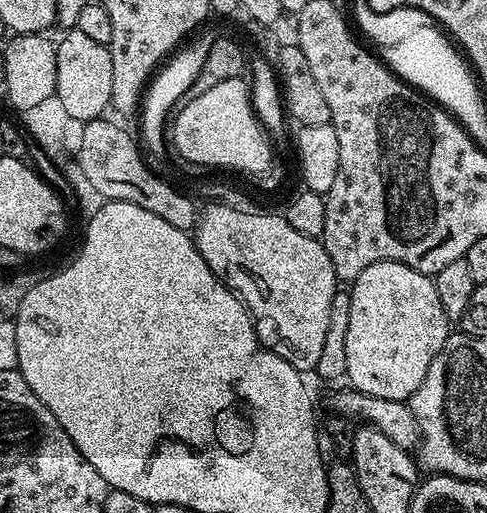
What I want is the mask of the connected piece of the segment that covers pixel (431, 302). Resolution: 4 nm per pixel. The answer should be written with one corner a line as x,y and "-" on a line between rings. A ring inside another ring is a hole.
377,262
354,279
349,287
350,315
348,316
348,368
346,378
353,389
362,394
380,396
384,400
406,402
428,376
428,364
444,348
452,333
451,323
436,296
434,279
399,262

